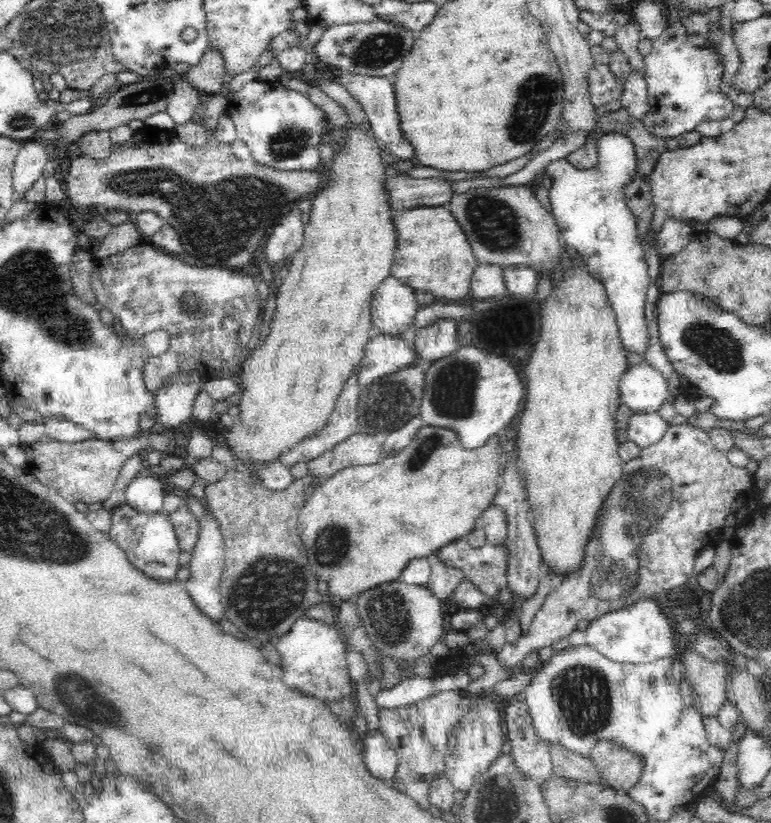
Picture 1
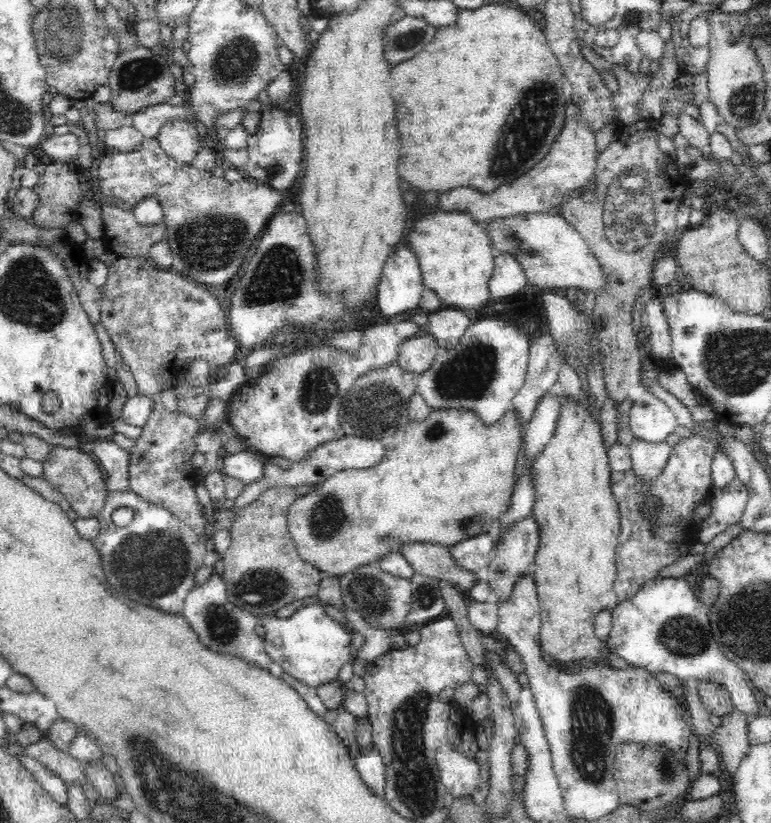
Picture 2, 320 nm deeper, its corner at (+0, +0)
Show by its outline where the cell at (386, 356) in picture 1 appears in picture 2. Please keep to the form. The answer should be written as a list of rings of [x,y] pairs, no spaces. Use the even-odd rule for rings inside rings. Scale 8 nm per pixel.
[[[425,332],[400,343],[396,364],[406,372],[422,374],[440,353],[436,339]]]

